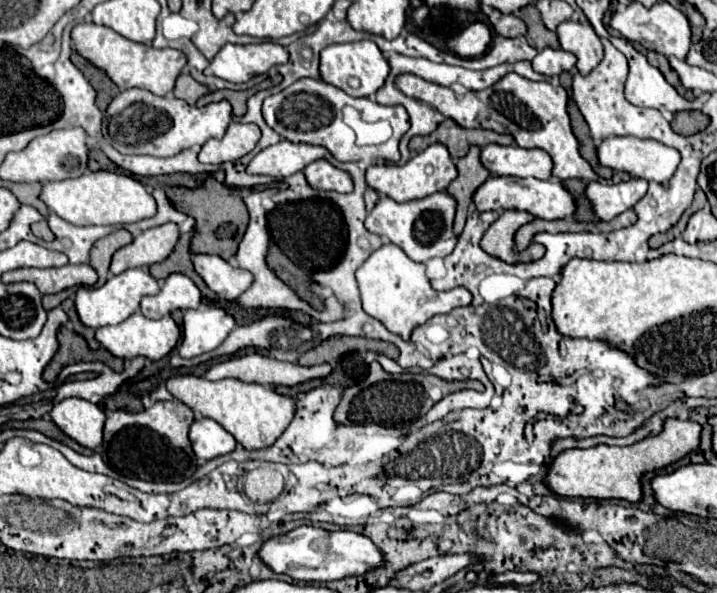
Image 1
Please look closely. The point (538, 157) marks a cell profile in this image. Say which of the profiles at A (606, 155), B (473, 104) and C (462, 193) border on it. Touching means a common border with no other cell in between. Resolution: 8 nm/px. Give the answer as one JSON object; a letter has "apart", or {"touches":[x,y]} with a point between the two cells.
{"A":"apart","B":{"touches":[541,150]},"C":{"touches":[482,164]}}

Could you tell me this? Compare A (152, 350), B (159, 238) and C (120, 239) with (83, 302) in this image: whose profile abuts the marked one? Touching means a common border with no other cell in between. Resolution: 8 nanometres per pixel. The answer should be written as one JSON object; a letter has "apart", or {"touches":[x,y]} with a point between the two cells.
{"A":{"touches":[118,322]},"B":{"touches":[127,268]},"C":{"touches":[103,283]}}

